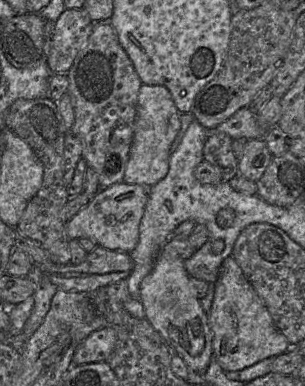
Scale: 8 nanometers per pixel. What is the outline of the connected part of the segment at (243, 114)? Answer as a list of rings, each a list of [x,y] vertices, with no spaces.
[[[243,107],[216,128],[207,129],[207,131],[223,132],[233,140],[240,138],[250,140],[264,138],[268,130],[259,124],[256,114],[251,112],[248,107]]]

